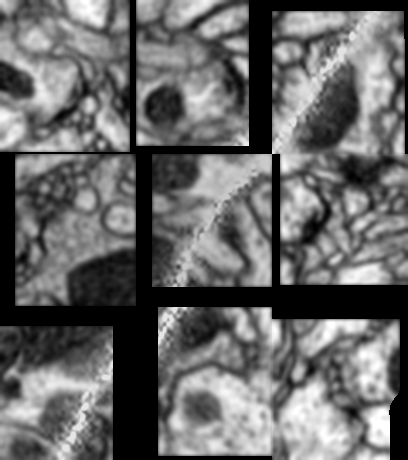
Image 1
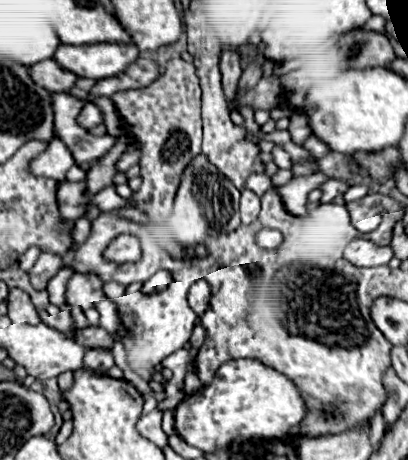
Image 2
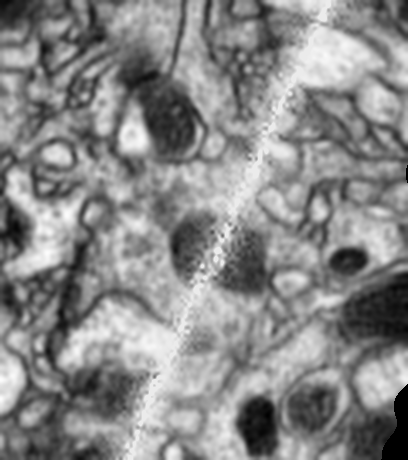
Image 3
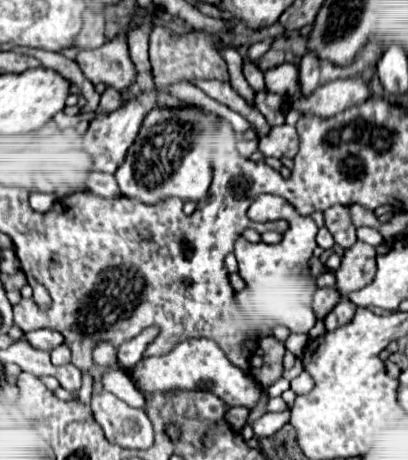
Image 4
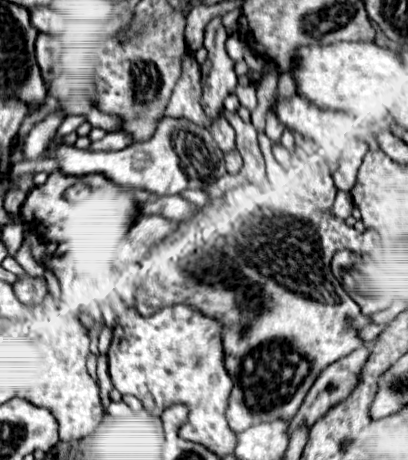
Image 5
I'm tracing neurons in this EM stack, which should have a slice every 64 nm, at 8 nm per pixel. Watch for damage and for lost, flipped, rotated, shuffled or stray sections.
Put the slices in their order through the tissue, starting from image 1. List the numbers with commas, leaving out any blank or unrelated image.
1, 5, 2, 3, 4

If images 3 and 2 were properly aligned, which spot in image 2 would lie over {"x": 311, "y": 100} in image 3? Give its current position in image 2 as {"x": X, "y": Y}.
{"x": 351, "y": 161}

